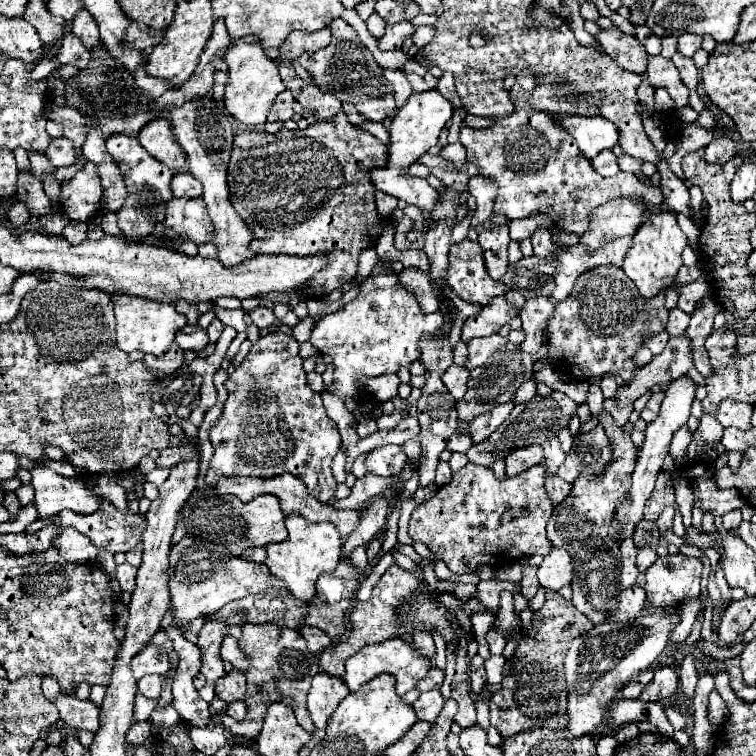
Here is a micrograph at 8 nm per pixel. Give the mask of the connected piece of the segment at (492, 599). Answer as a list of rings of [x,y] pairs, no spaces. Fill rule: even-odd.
[[[499,579],[479,581],[479,585],[477,585],[477,597],[481,599],[481,603],[487,609],[497,609],[499,607],[499,595],[501,595],[501,591],[507,591],[507,587],[515,589],[515,585],[519,585],[519,583],[499,581]]]

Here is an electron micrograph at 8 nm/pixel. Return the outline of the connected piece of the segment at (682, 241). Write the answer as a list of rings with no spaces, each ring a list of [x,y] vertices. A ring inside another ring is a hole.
[[[655,211],[647,215],[647,221],[633,235],[633,245],[623,261],[623,271],[637,285],[643,297],[655,297],[659,291],[671,285],[681,263],[681,251],[687,247],[687,237],[677,225],[673,211]]]

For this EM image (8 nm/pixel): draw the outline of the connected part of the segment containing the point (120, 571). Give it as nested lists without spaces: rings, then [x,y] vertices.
[[[129,563],[117,565],[115,577],[117,577],[117,581],[119,581],[119,585],[121,585],[123,591],[129,591],[129,593],[133,591],[133,585],[135,585],[135,573],[137,573],[137,569],[135,569],[133,565],[129,565]]]

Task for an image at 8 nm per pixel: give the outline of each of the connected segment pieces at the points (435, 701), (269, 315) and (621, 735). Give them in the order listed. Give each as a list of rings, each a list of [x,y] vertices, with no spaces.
[[[433,689],[433,691],[421,693],[421,697],[413,703],[413,709],[415,709],[415,713],[417,713],[417,717],[419,717],[421,721],[435,723],[437,715],[439,715],[441,709],[443,709],[443,703],[445,703],[445,699],[441,697],[439,689]]]
[[[257,307],[257,309],[251,313],[251,321],[253,321],[259,329],[271,327],[275,319],[277,319],[277,317],[275,317],[273,309],[267,309],[267,307]]]
[[[627,723],[627,725],[623,725],[623,727],[615,733],[615,739],[617,739],[619,743],[625,743],[625,741],[637,737],[637,735],[639,735],[639,723]]]

